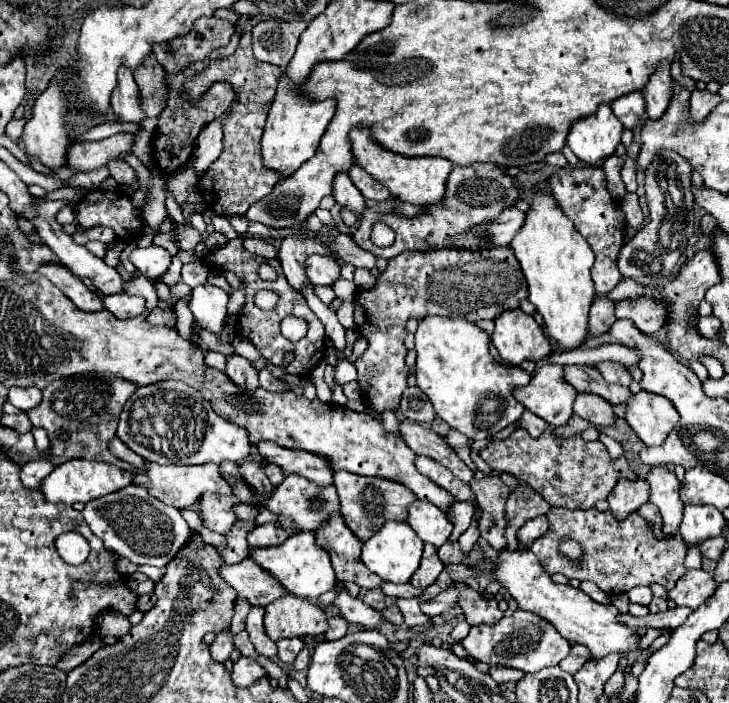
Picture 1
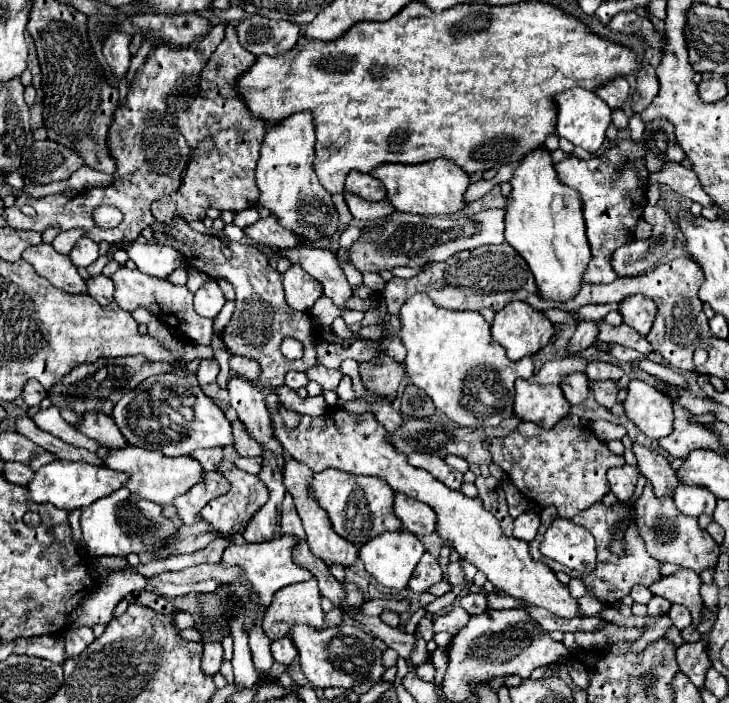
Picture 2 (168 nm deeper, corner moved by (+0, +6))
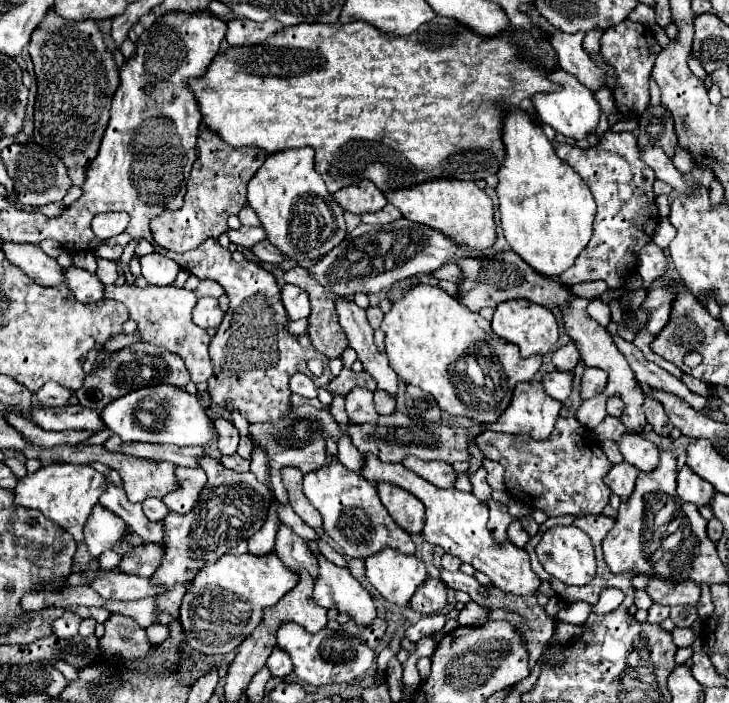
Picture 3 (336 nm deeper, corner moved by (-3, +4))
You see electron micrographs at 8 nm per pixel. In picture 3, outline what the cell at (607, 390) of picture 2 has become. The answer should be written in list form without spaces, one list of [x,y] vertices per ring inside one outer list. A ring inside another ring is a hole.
[[[611,396],[611,398],[607,400],[607,414],[609,414],[609,416],[619,418],[619,416],[623,414],[623,408],[625,408],[625,404],[623,404],[623,400],[621,400],[619,396]]]

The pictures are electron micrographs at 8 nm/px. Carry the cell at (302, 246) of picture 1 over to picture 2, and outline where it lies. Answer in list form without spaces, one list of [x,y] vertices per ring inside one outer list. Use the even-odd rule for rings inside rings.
[[[292,264],[282,274],[282,282],[286,292],[286,302],[294,310],[308,312],[314,306],[314,302],[322,296],[322,286],[310,274],[306,274],[300,268],[300,264]]]

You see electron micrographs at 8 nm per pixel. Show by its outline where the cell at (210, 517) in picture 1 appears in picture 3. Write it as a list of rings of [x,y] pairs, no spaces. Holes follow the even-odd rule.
[[[175,468],[175,476],[179,488],[169,492],[163,502],[171,512],[185,514],[197,504],[201,488],[205,486],[205,472],[201,468]]]

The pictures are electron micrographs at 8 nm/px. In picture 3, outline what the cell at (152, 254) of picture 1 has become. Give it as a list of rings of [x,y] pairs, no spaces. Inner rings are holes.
[[[147,254],[141,258],[141,274],[151,286],[171,286],[179,274],[179,264],[163,254]]]

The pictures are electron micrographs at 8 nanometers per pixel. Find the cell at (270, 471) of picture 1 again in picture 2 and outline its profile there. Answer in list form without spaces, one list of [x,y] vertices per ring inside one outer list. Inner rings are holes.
[[[262,456],[260,458],[238,458],[236,464],[238,464],[238,468],[242,468],[250,474],[258,474],[262,470]]]

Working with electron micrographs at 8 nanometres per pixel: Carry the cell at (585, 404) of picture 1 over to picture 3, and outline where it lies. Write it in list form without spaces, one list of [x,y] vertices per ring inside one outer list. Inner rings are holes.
[[[559,370],[549,372],[549,374],[543,378],[545,392],[547,392],[551,398],[559,400],[559,402],[563,402],[563,400],[569,396],[569,392],[571,392],[571,382],[573,382],[573,374],[571,374],[571,372],[559,372]]]

